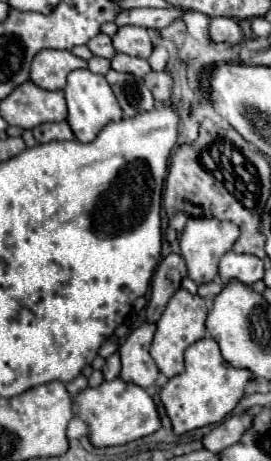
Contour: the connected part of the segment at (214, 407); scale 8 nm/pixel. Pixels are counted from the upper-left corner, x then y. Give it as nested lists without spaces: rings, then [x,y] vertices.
[[[207,337],[189,345],[185,351],[185,371],[171,377],[159,391],[159,399],[173,425],[173,433],[181,435],[191,429],[219,423],[235,409],[249,379],[251,373],[247,373],[247,369],[235,369],[223,361],[215,339]]]

